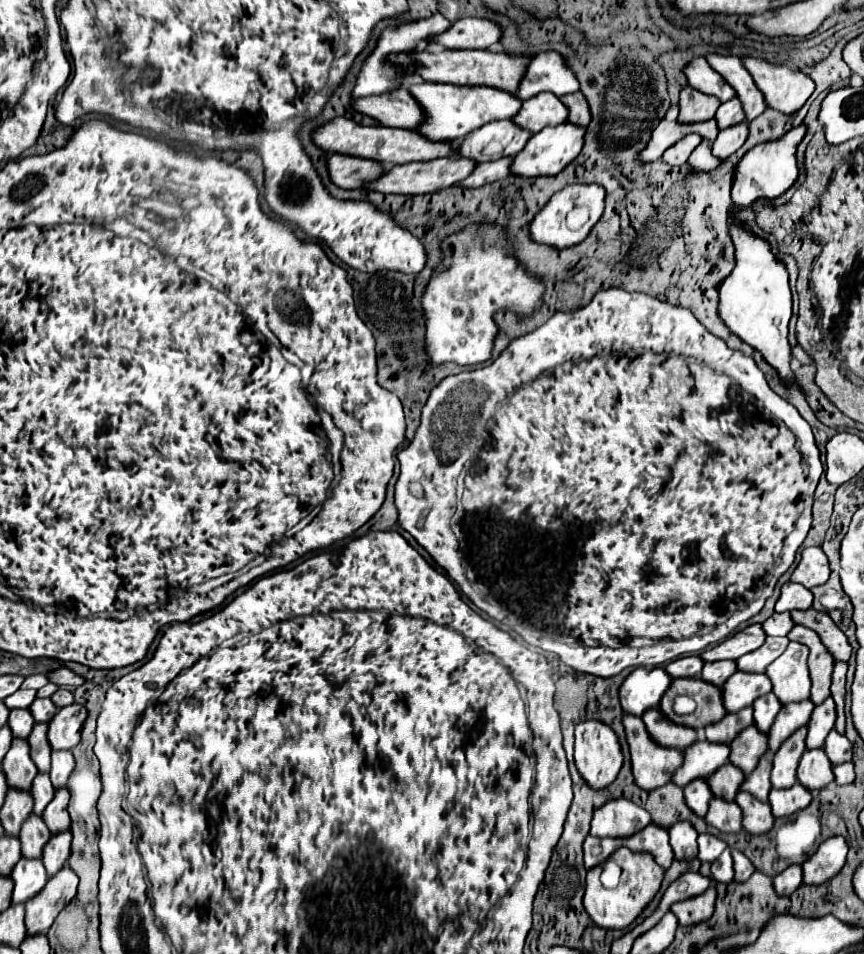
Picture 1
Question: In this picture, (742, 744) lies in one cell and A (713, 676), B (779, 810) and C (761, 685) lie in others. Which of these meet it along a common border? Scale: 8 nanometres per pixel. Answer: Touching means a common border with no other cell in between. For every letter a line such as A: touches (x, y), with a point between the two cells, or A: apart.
A: apart
B: apart
C: apart

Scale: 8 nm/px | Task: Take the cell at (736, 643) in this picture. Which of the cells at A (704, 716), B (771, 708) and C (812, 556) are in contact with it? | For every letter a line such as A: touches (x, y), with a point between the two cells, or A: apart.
A: apart
B: apart
C: apart

